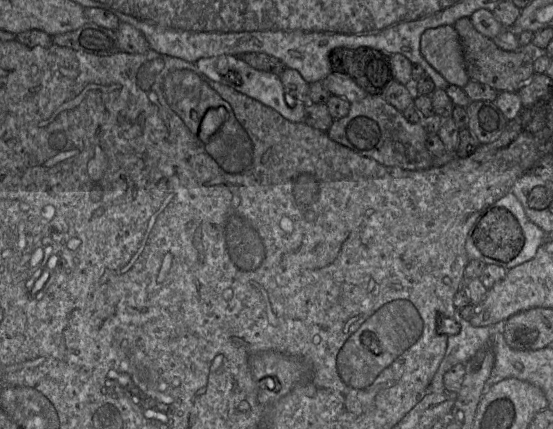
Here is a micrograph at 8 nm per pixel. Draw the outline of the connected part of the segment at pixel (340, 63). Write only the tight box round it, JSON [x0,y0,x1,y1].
[329,48,392,95]

